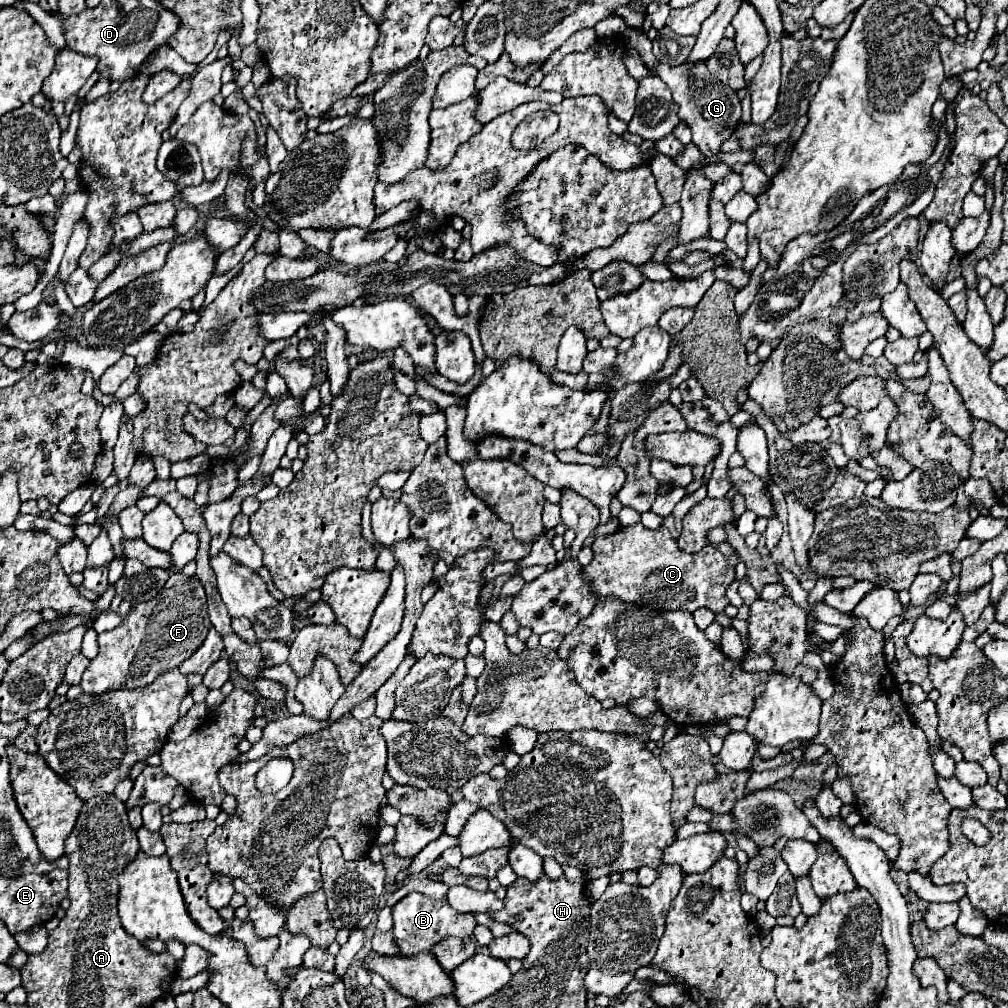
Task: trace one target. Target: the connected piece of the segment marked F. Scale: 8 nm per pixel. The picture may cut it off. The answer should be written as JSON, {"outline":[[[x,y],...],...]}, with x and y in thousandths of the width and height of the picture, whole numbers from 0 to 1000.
{"outline":[[[170,568],[156,592],[134,600],[120,620],[98,630],[98,650],[86,660],[78,680],[84,688],[146,682],[158,670],[189,652],[201,640],[207,622],[205,590],[199,576],[182,568]]]}

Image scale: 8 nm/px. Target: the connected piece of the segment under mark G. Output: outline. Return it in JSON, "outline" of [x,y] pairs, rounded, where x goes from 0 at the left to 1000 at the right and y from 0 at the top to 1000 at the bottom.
{"outline":[[[691,63],[691,66],[684,68],[686,70],[680,70],[680,64],[674,66],[654,64],[652,74],[668,90],[668,98],[674,104],[674,116],[688,130],[688,142],[701,158],[705,158],[703,160],[705,164],[711,164],[715,154],[715,144],[729,132],[729,128],[735,122],[735,98],[723,84],[715,82],[709,74],[705,74],[699,63]]]}

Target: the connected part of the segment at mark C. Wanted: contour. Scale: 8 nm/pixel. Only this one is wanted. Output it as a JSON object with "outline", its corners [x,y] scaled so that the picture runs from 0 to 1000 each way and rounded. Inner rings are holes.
{"outline":[[[636,519],[628,523],[616,523],[614,527],[606,531],[596,531],[588,539],[588,557],[578,564],[580,576],[588,578],[588,584],[592,586],[592,592],[602,592],[610,590],[616,596],[632,598],[632,600],[642,600],[644,604],[650,606],[684,606],[688,608],[689,604],[705,604],[707,608],[715,608],[723,596],[719,592],[721,582],[729,574],[729,563],[723,559],[723,555],[707,541],[699,543],[699,547],[693,547],[691,551],[680,551],[674,543],[672,537],[664,533],[662,525],[642,525]]]}

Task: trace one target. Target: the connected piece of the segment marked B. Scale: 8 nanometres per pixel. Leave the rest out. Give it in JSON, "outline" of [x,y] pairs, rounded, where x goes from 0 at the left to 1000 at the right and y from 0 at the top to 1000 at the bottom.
{"outline":[[[408,886],[390,900],[390,930],[396,938],[396,947],[412,949],[428,943],[436,934],[443,930],[465,930],[471,922],[471,910],[467,906],[453,906],[443,892],[426,892],[418,886]]]}

